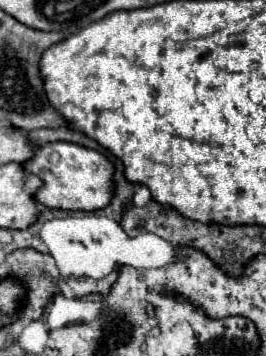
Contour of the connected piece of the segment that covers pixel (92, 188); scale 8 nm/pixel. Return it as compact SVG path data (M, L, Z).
M55 141L37 147L35 157L23 163L25 171L37 175L43 185L33 195L35 201L65 211L99 211L111 203L113 165L99 153L75 143Z

